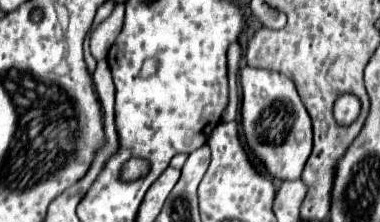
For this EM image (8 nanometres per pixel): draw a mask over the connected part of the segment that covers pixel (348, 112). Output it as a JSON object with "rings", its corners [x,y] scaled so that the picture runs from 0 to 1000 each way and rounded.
{"rings":[[[895,432],[889,441],[889,468],[879,468],[879,523],[895,559],[921,559],[921,541],[932,541],[947,505],[947,468],[942,468],[942,441],[937,432]]]}

